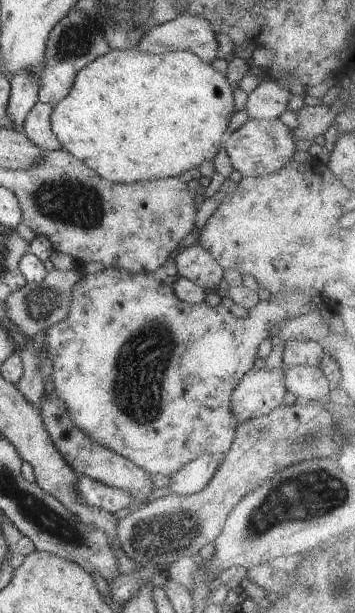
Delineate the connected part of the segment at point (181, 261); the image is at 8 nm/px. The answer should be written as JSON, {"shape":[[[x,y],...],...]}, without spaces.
{"shape":[[[201,242],[185,247],[176,256],[177,272],[180,276],[192,281],[204,289],[214,289],[217,285],[224,285],[225,270],[219,262],[208,253]]]}

